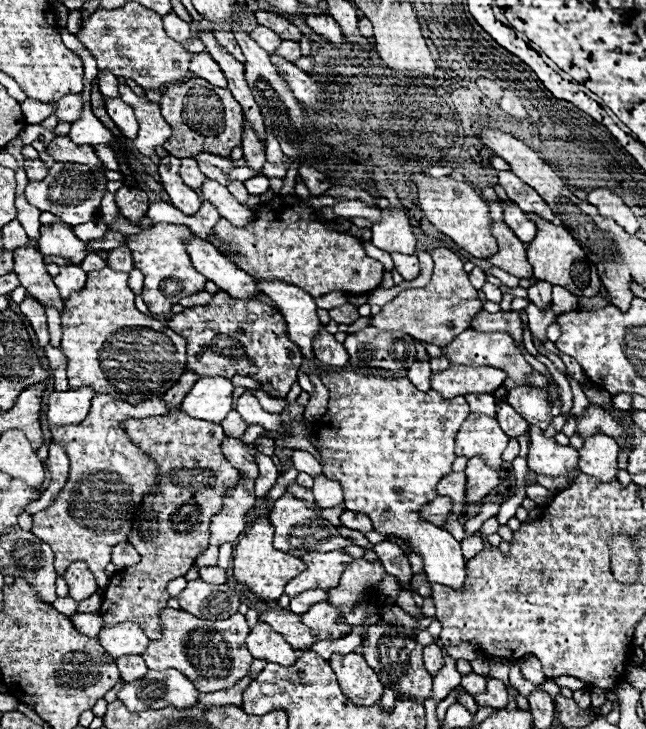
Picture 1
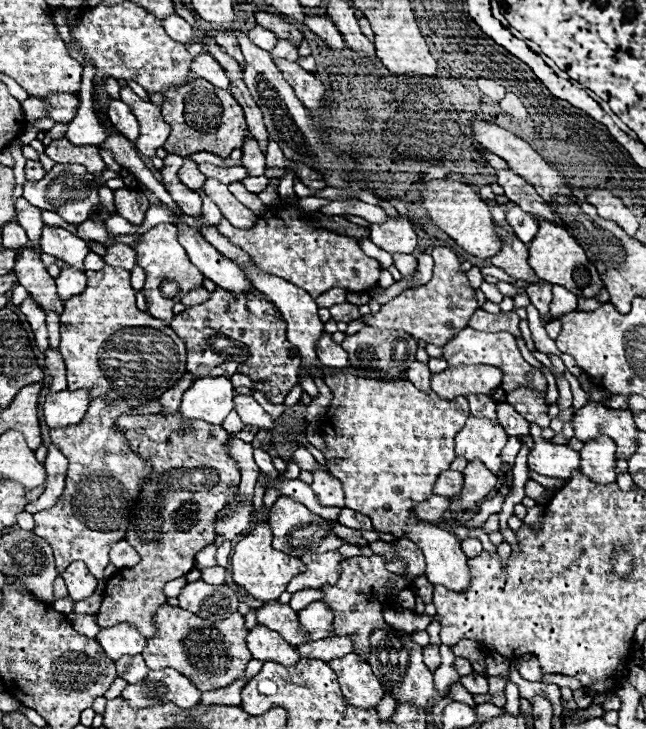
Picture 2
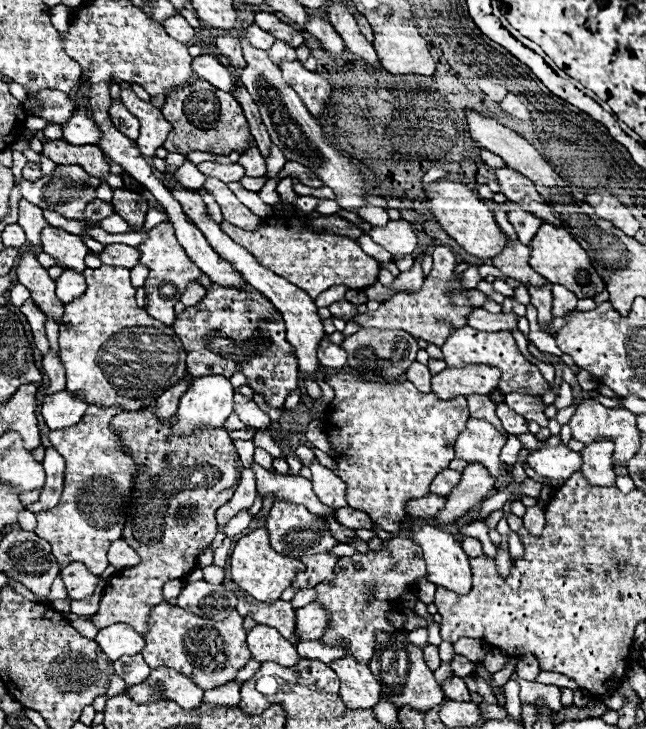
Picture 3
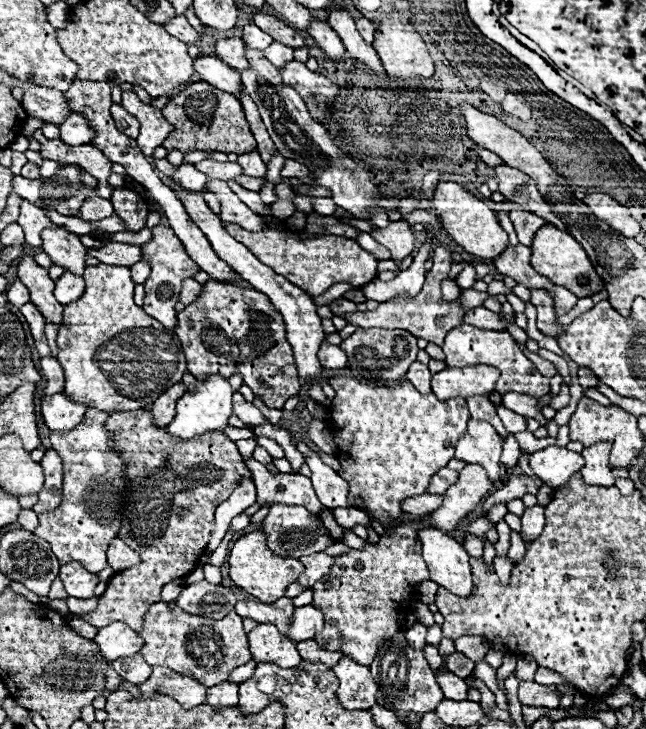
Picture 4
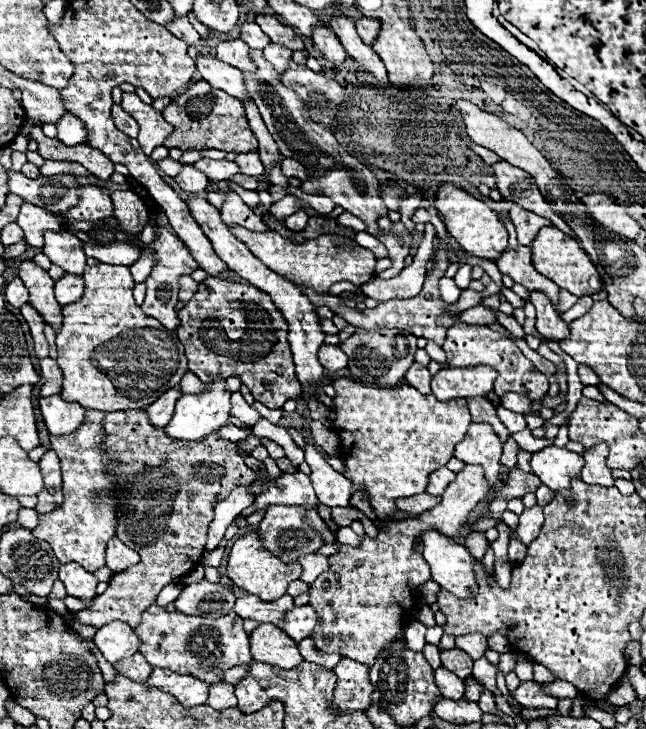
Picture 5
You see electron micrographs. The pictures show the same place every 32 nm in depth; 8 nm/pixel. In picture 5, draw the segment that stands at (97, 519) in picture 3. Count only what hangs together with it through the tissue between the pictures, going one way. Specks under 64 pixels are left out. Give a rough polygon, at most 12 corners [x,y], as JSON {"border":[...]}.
{"border":[[102,416],[50,436],[64,502],[34,536],[62,564],[104,566],[116,532],[116,480]]}

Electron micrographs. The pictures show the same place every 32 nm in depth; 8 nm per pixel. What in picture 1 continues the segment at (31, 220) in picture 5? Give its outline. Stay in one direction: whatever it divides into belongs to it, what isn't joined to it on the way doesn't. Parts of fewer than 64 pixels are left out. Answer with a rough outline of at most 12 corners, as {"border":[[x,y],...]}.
{"border":[[16,196],[18,222],[30,240],[40,238],[40,210]]}

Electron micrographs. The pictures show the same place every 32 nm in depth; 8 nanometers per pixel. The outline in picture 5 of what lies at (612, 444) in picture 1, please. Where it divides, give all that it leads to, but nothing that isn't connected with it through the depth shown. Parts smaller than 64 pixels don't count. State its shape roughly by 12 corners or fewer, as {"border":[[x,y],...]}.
{"border":[[608,444],[584,452],[580,478],[594,486],[614,486],[606,468]]}

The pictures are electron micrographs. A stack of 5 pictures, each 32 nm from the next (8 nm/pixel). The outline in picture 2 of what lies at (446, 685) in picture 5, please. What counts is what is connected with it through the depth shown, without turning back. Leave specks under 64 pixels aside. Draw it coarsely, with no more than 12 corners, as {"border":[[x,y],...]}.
{"border":[[454,682],[448,688],[448,696],[456,702],[474,706],[472,694]]}

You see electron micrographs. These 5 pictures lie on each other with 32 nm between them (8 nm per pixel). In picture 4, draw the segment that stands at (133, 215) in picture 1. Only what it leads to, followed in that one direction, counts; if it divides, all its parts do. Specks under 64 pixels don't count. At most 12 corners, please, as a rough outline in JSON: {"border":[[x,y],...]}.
{"border":[[114,190],[116,216],[128,232],[146,226],[148,206],[130,190]]}

